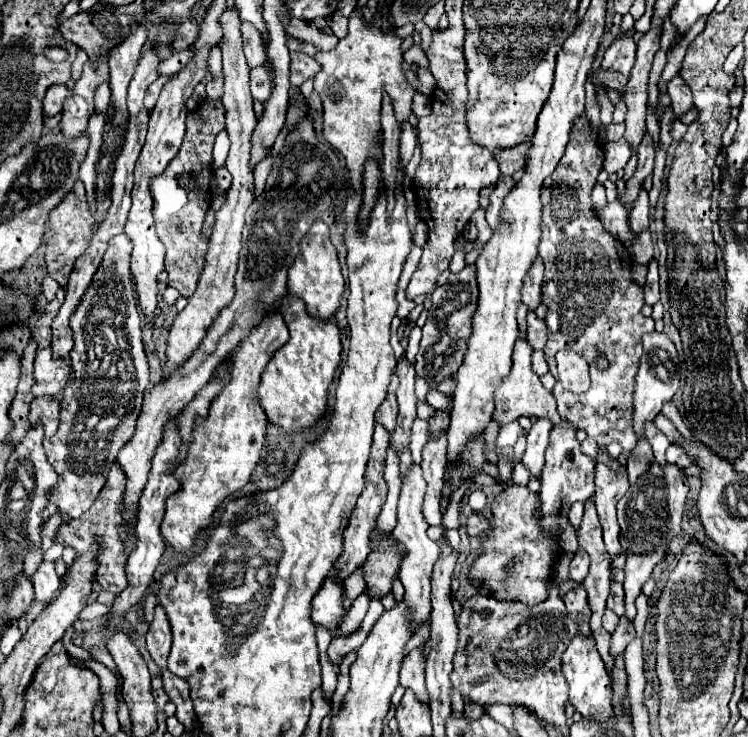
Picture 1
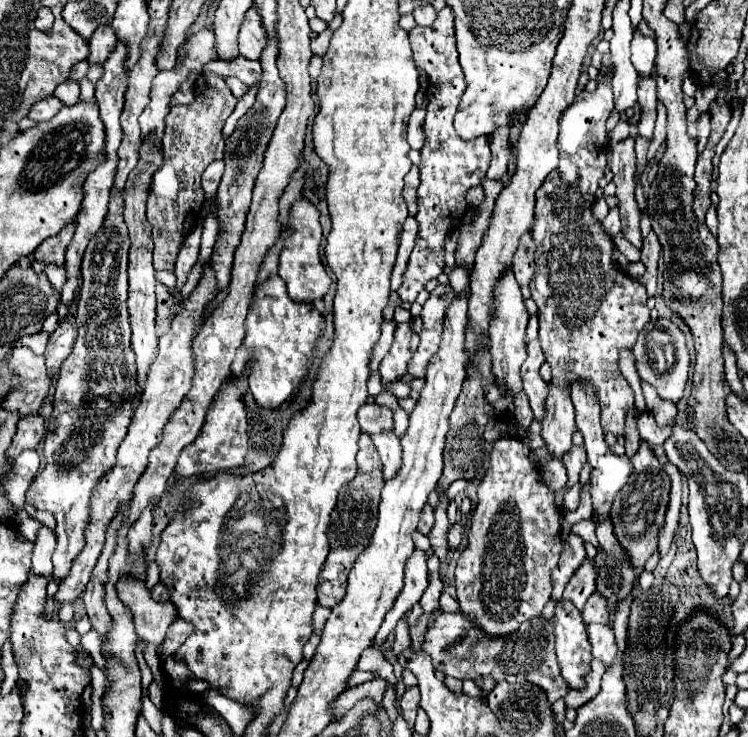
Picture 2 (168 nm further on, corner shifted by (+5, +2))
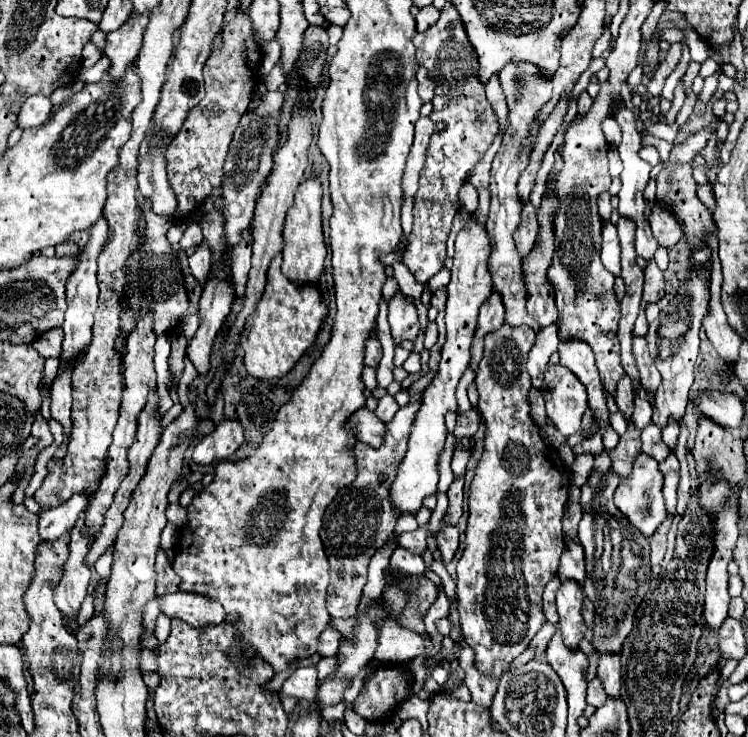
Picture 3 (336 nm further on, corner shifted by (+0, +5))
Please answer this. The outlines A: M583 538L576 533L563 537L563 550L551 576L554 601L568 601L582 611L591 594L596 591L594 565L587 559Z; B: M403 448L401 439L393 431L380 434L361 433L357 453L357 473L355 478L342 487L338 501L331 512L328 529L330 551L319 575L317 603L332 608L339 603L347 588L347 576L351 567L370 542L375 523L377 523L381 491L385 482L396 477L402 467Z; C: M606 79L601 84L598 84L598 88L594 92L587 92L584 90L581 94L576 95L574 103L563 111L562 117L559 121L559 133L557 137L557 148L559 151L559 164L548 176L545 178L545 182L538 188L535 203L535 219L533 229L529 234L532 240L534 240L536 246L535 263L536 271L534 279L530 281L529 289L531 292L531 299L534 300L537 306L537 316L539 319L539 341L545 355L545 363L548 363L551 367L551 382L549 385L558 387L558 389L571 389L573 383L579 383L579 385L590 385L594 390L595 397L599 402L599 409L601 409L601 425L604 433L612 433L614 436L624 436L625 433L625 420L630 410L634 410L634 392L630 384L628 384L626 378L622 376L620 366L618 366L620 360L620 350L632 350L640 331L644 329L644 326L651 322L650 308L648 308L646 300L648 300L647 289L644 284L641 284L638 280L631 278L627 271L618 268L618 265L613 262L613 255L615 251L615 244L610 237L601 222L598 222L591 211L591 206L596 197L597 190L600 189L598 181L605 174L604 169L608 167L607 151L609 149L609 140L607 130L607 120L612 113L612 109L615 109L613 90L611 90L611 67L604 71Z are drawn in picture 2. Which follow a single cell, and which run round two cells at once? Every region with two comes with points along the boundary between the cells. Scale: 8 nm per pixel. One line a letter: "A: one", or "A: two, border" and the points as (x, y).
A: two, border (586, 558), (565, 584), (561, 593), (562, 598)
B: two, border (371, 435), (370, 439), (380, 458), (382, 478), (385, 481)
C: one

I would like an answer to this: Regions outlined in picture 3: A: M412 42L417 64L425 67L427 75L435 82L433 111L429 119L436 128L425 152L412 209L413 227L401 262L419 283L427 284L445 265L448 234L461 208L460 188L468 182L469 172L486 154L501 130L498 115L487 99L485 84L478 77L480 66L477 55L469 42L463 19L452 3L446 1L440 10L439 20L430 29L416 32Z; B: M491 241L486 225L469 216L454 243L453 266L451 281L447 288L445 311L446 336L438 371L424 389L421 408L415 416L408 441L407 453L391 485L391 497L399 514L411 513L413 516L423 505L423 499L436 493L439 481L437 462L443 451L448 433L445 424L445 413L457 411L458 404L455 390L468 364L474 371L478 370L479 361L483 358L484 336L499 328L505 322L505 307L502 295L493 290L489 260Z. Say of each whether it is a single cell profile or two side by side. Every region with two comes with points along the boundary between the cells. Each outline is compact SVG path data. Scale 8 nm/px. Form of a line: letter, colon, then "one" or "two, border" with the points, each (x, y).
A: one
B: two, border (492, 289), (478, 311), (469, 350), (470, 363)

